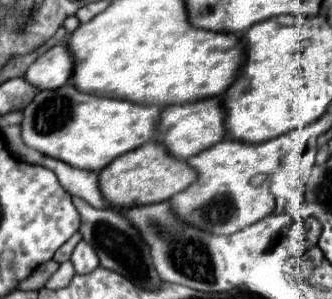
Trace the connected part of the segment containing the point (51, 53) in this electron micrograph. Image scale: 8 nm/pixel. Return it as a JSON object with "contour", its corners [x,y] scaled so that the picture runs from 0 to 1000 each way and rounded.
{"contour":[[[172,147],[148,161],[123,194],[111,194],[111,207],[81,234],[75,261],[117,301],[166,301],[214,268],[220,234],[226,187],[196,147]]]}

